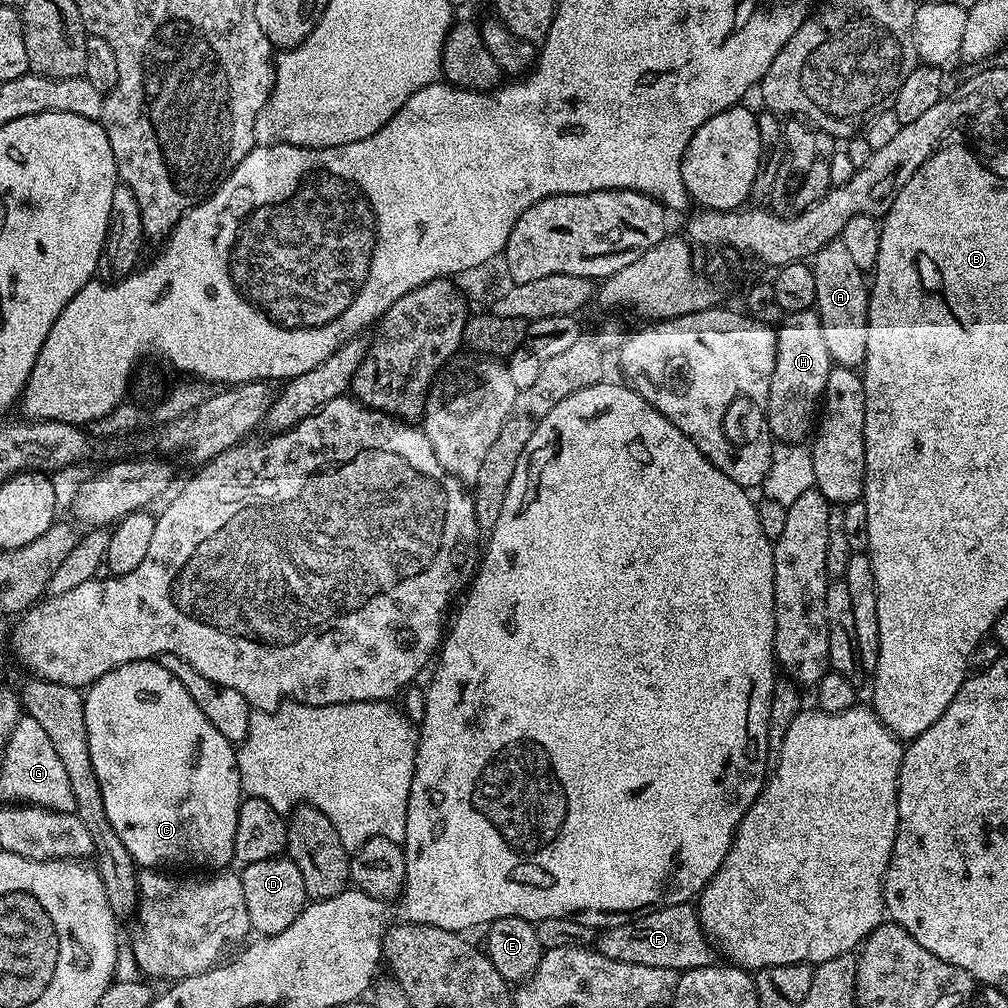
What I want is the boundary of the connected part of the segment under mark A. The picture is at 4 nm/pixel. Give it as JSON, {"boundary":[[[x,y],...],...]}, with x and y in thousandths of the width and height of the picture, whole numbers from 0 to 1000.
{"boundary":[[[832,236],[815,244],[805,255],[804,265],[808,272],[810,289],[809,309],[815,319],[815,332],[819,335],[819,347],[823,347],[826,362],[852,366],[859,355],[859,331],[861,330],[862,279],[851,268],[845,253]]]}

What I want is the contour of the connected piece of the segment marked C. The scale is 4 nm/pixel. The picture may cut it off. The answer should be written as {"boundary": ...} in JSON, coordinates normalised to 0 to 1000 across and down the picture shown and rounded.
{"boundary":[[[154,654],[134,655],[116,663],[110,663],[101,673],[97,673],[82,688],[83,707],[85,708],[85,728],[89,740],[89,756],[93,756],[93,768],[97,772],[97,780],[101,784],[101,800],[105,804],[105,812],[109,819],[113,819],[113,827],[121,831],[121,839],[131,849],[132,854],[143,863],[159,863],[163,857],[171,857],[176,853],[179,857],[191,857],[194,861],[210,861],[206,863],[222,863],[232,853],[232,823],[236,819],[236,804],[240,793],[238,765],[234,759],[234,742],[220,728],[216,728],[212,716],[196,704],[196,696],[188,692],[185,681],[169,669]]]}

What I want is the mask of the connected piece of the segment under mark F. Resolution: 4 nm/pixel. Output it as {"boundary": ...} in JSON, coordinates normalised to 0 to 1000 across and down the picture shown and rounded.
{"boundary":[[[662,896],[632,913],[596,924],[589,940],[601,950],[609,950],[609,954],[667,960],[673,966],[682,960],[695,960],[708,952],[708,938],[694,918],[691,902],[686,896]]]}

